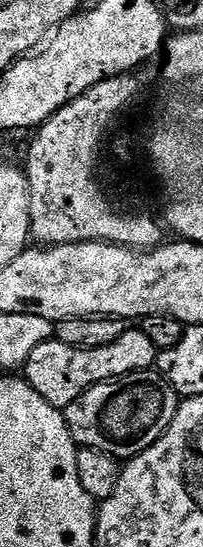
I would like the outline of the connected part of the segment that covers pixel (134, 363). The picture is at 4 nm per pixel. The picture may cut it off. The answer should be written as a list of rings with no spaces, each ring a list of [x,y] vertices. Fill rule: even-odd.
[[[127,330],[123,336],[116,338],[108,346],[99,348],[73,348],[58,339],[46,340],[42,345],[38,345],[36,350],[32,351],[24,365],[24,379],[54,408],[65,410],[72,401],[80,398],[80,394],[86,389],[91,388],[93,384],[102,384],[105,380],[114,380],[117,376],[126,376],[130,372],[145,372],[155,367],[160,349],[152,342],[152,338],[141,330]]]

